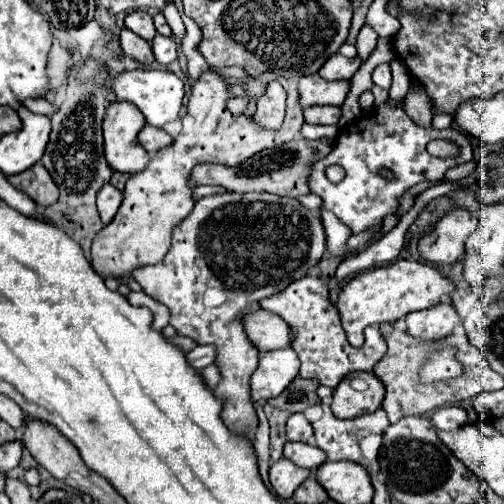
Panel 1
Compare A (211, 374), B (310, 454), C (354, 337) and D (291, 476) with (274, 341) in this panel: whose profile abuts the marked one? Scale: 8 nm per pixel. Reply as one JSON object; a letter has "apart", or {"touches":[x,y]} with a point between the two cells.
{"A":"apart","B":"apart","C":"apart","D":"apart"}

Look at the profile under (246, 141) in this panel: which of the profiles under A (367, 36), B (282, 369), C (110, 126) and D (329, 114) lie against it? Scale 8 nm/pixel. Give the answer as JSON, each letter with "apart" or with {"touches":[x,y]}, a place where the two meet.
{"A":"apart","B":"apart","C":{"touches":[143,169]},"D":{"touches":[303,116]}}

